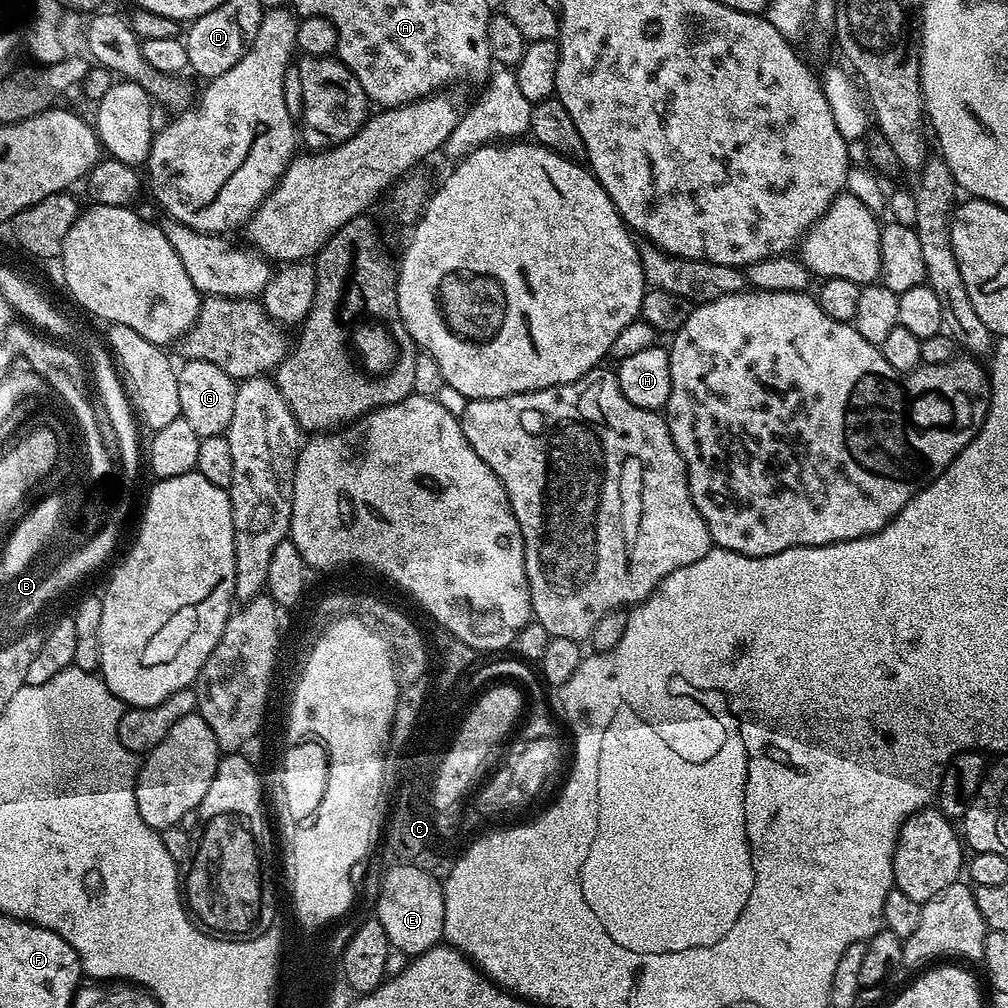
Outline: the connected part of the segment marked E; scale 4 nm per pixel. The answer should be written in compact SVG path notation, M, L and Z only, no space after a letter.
M396 868L396 872L388 875L388 884L384 884L384 896L380 899L380 910L374 914L379 920L382 930L386 930L386 938L393 949L405 952L405 957L421 956L426 950L437 947L444 940L442 934L442 905L440 904L440 888L436 888L433 880L428 880L424 872L412 872L412 868Z

